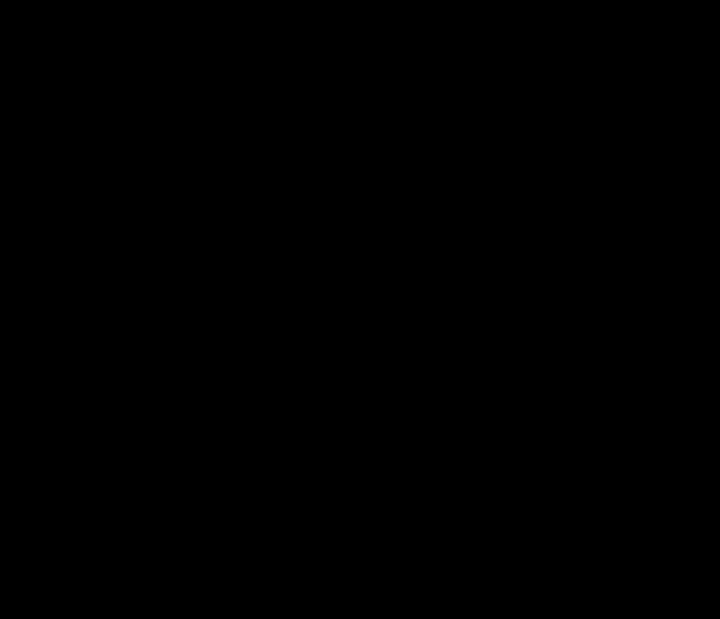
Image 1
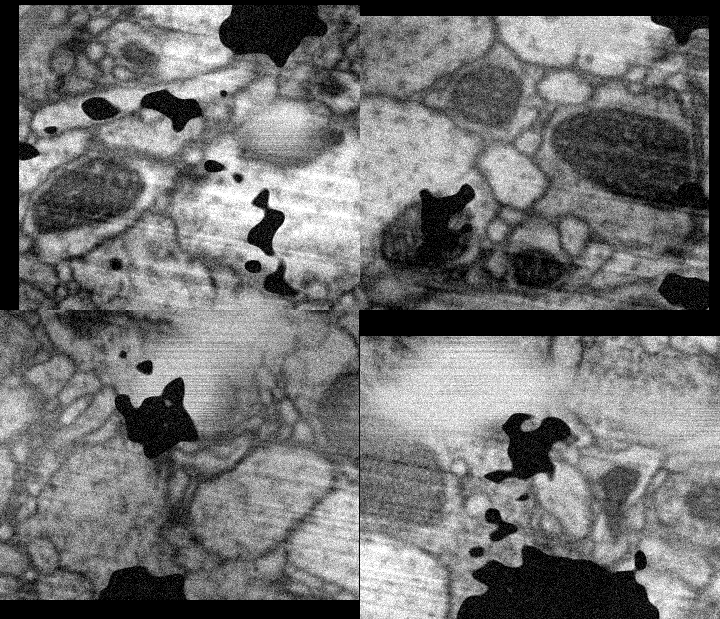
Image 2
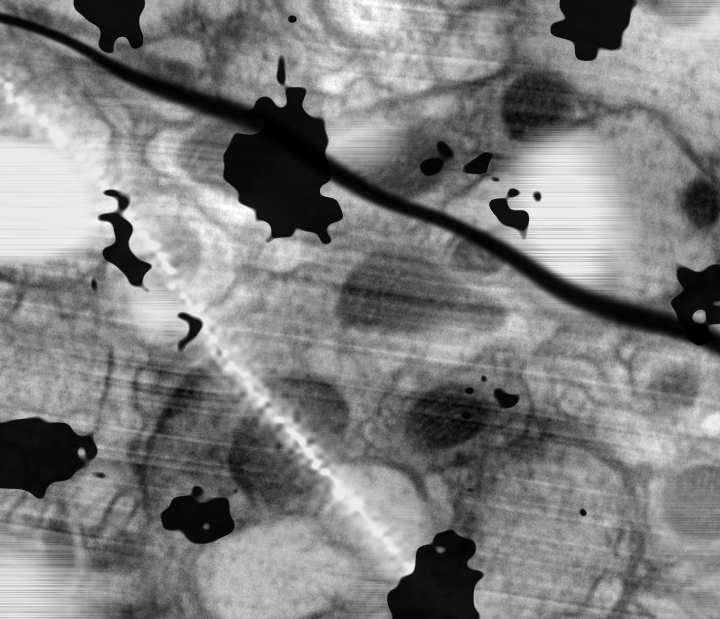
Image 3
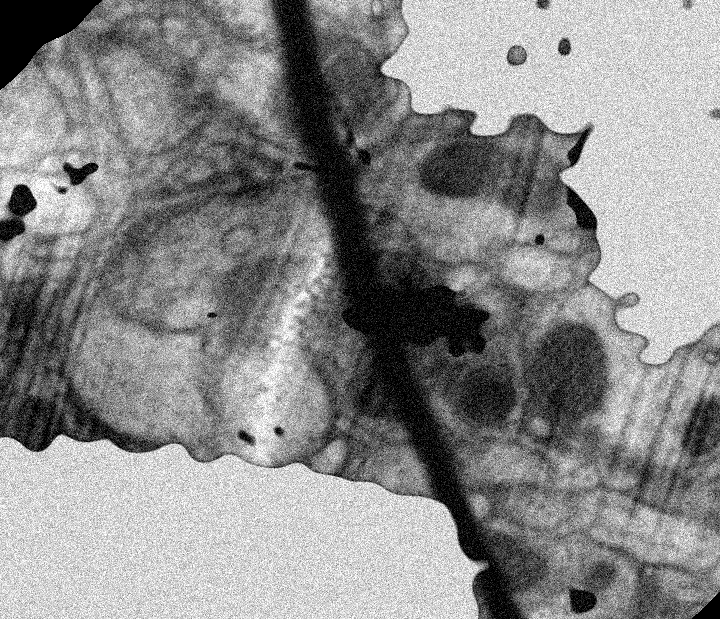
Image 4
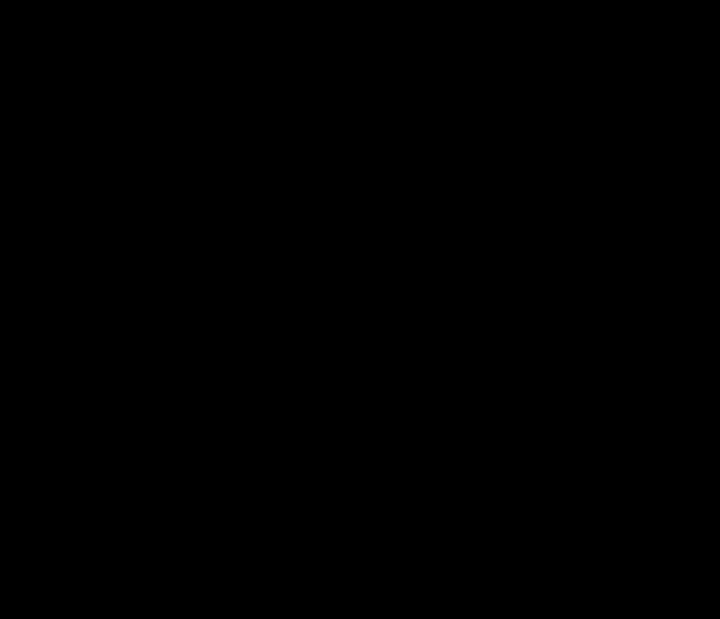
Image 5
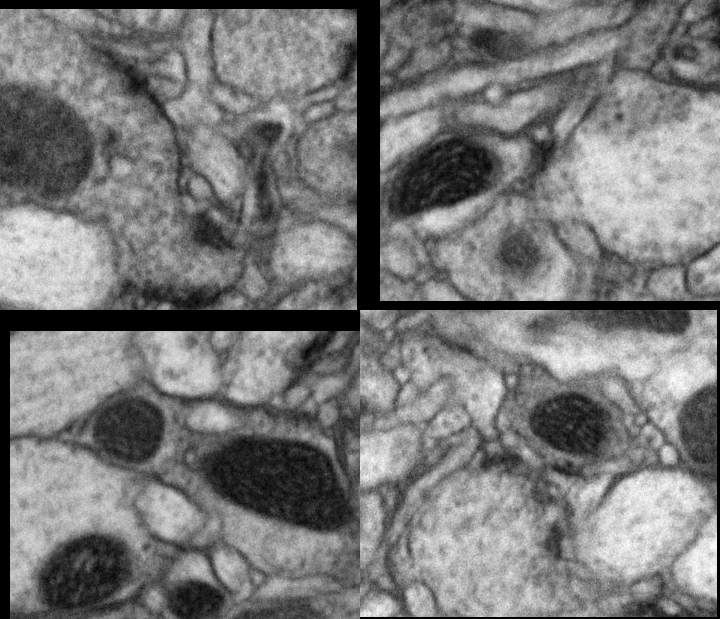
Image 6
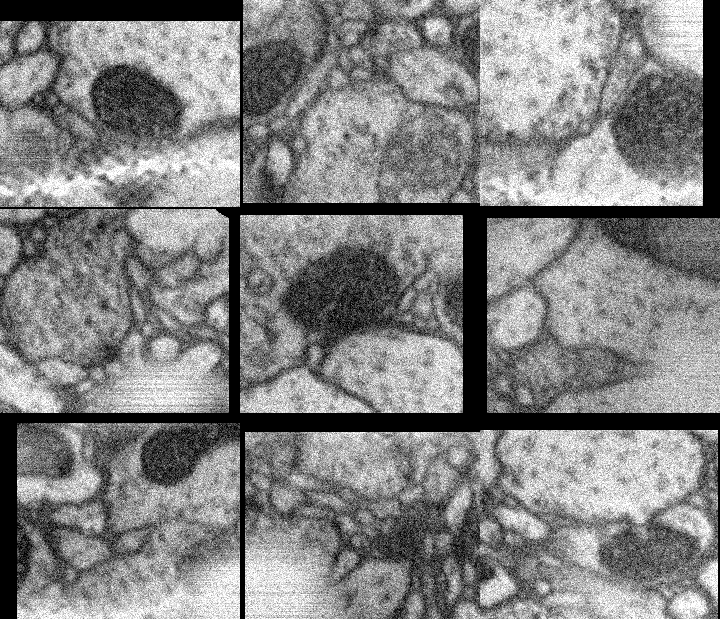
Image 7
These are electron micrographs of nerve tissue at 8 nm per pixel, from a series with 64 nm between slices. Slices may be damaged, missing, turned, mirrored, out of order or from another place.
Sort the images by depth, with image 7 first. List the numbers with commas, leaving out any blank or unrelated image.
7, 4, 3, 6, 2

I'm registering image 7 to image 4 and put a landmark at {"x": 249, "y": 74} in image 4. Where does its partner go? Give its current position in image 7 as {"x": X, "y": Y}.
{"x": 602, "y": 158}

